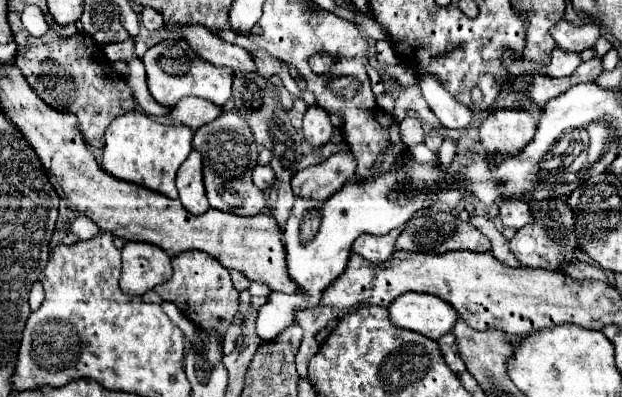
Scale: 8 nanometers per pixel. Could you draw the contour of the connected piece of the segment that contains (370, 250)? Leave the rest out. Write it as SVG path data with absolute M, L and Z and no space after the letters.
M402 226L396 228L396 230L392 230L392 234L380 236L380 238L372 238L370 234L362 234L360 238L356 238L352 250L356 254L360 254L364 260L372 262L372 264L382 264L382 262L386 262L392 256L396 234L400 230L402 230Z

